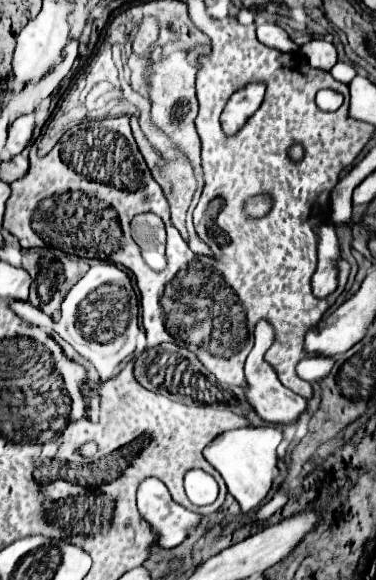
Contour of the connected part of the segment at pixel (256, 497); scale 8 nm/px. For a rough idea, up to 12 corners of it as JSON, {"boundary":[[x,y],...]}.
{"boundary":[[276,425],[230,429],[204,459],[242,513],[268,495],[282,441]]}

